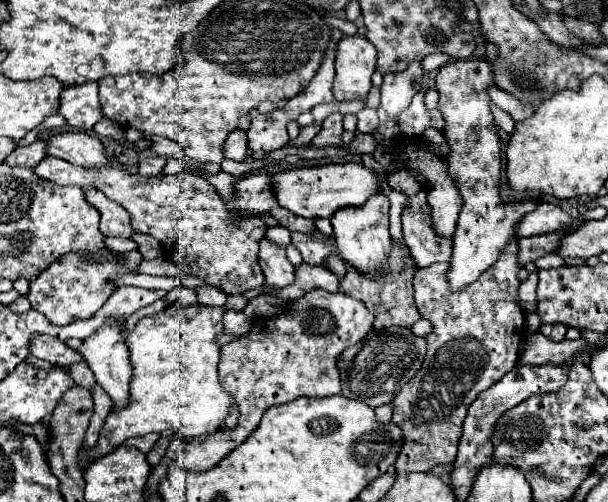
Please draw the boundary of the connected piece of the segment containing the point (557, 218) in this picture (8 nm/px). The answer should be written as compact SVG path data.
M539 202L539 206L533 212L525 214L517 222L515 232L519 238L529 238L529 236L561 230L563 226L569 226L569 224L577 226L579 222L573 220L571 216L567 216L559 206L555 206L551 202Z

